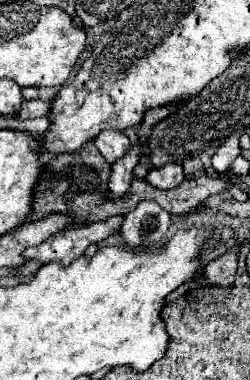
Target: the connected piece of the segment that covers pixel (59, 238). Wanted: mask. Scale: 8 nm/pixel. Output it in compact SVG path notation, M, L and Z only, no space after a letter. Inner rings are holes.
M112 216L102 222L92 222L88 226L72 226L64 232L54 234L46 242L42 242L36 248L28 248L24 256L28 260L40 260L42 264L48 262L60 262L68 266L72 260L84 254L84 250L90 244L98 244L106 240L108 236L120 232L120 226L124 222L124 216Z

